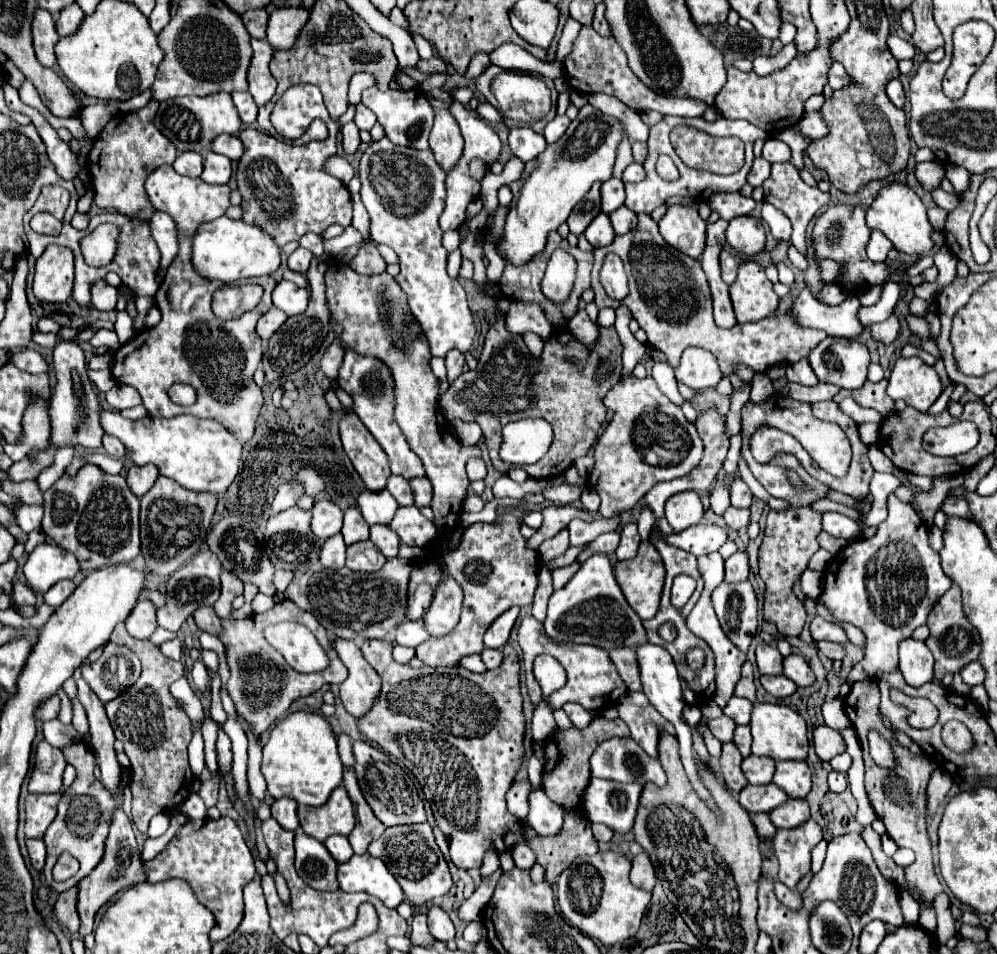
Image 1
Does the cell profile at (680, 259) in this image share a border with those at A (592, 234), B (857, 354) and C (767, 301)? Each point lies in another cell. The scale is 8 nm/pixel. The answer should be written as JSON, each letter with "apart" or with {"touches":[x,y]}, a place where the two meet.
{"A":{"touches":[604,246]},"B":{"touches":[816,346]},"C":{"touches":[750,322]}}

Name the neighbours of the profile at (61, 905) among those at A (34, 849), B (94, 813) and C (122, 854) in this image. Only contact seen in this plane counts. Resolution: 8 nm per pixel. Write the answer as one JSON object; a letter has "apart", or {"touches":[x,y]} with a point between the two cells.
{"A":"apart","B":{"touches":[64,890]},"C":{"touches":[76,910]}}

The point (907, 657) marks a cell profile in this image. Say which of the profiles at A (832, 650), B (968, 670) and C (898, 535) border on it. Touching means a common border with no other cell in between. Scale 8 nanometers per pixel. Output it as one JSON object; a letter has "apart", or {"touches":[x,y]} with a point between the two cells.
{"A":"apart","B":"apart","C":{"touches":[898,650]}}

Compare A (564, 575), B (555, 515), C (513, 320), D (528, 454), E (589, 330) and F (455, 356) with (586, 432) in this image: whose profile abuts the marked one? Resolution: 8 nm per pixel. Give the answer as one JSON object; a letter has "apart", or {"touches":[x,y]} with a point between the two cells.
{"A":"apart","B":"apart","C":{"touches":[509,329]},"D":{"touches":[519,419]},"E":{"touches":[580,340]},"F":{"touches":[458,376]}}

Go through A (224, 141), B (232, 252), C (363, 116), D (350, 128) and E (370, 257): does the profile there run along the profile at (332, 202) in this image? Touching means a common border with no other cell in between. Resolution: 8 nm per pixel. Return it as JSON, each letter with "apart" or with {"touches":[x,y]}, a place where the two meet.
{"A":{"touches":[243,146]},"B":{"touches":[263,230]},"C":{"touches":[355,111]},"D":{"touches":[345,124]},"E":"apart"}

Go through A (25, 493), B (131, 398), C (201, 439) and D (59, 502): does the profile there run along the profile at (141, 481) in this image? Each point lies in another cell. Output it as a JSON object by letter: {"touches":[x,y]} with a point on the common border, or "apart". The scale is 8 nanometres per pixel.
{"A":"apart","B":"apart","C":{"touches":[147,464]},"D":{"touches":[129,489]}}

